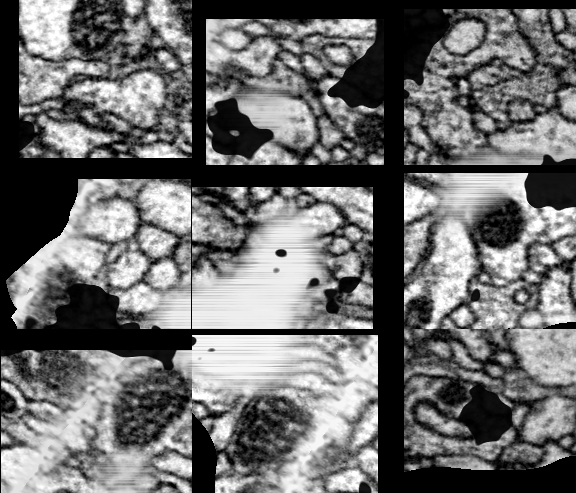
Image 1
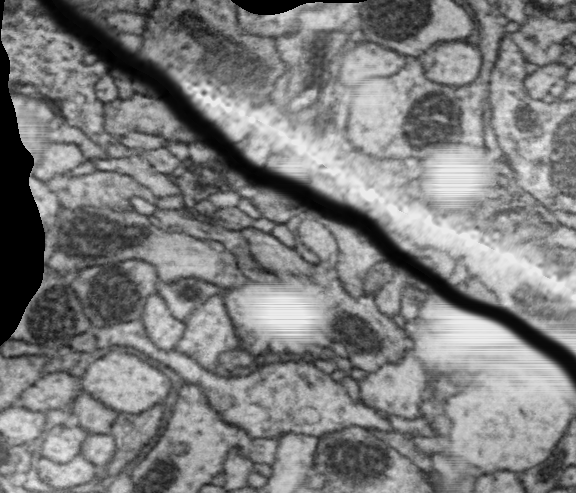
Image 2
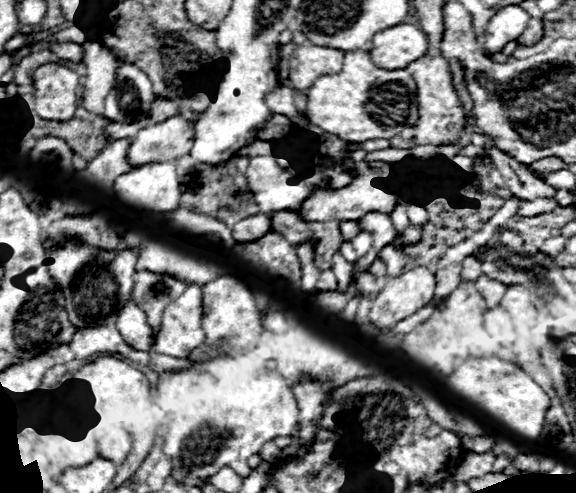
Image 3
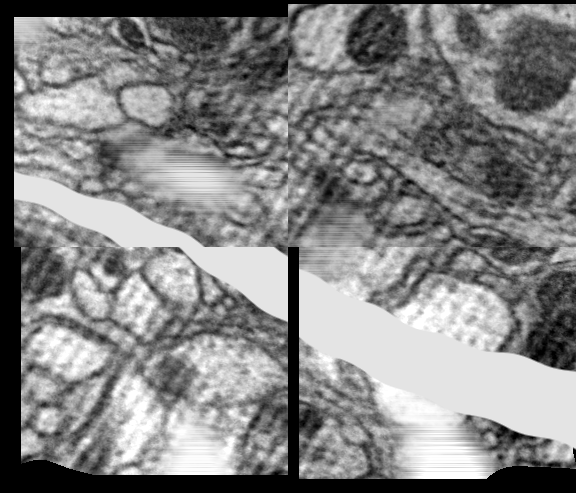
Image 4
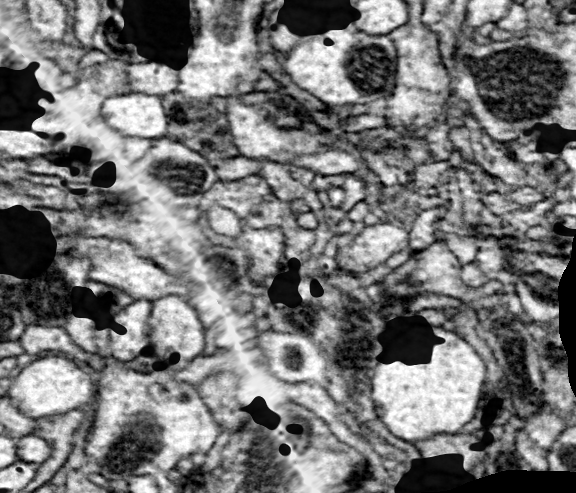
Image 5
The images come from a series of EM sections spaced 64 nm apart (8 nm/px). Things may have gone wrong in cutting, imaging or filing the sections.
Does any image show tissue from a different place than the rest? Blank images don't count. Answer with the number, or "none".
none

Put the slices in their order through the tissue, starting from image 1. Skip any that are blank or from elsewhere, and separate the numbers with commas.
1, 4, 2, 3, 5

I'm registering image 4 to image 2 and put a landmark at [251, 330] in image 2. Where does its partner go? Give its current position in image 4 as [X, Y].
[176, 302]

